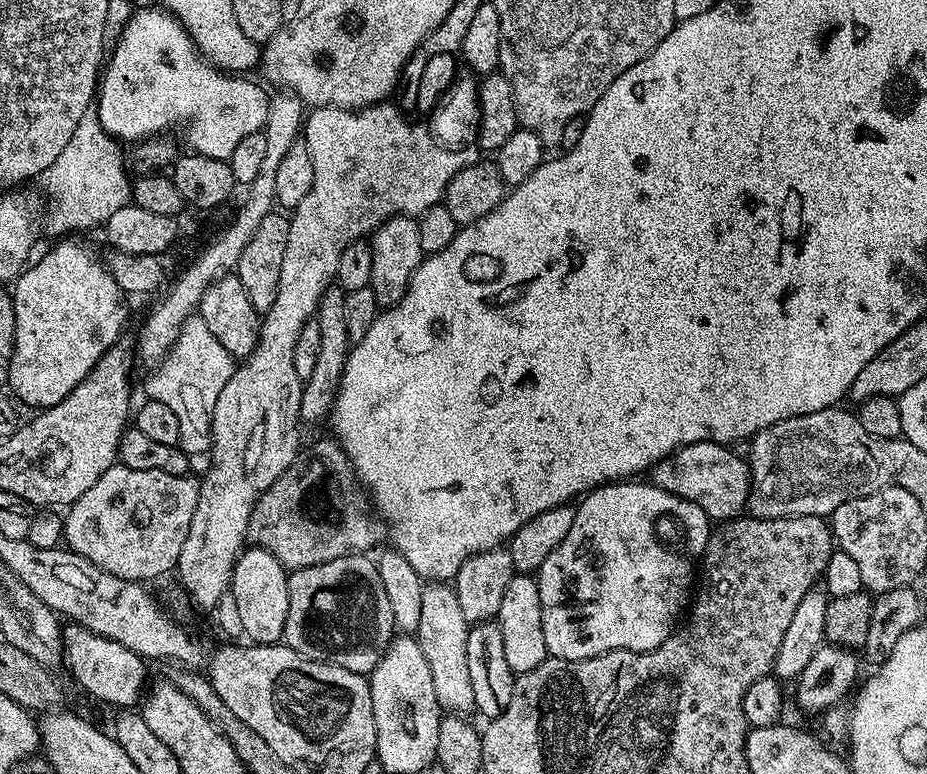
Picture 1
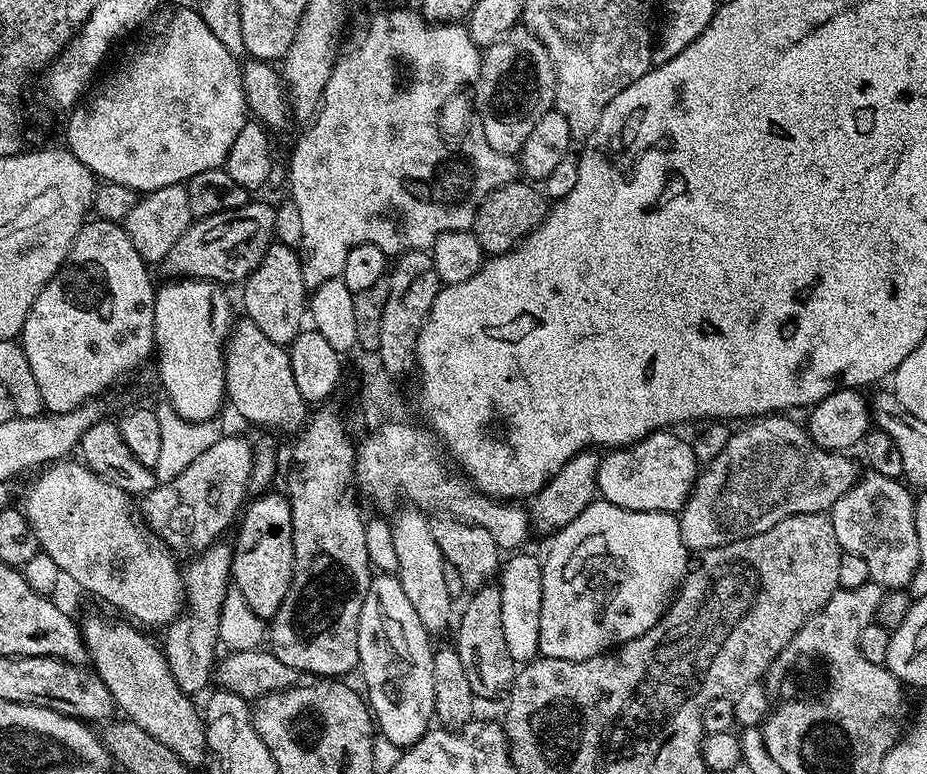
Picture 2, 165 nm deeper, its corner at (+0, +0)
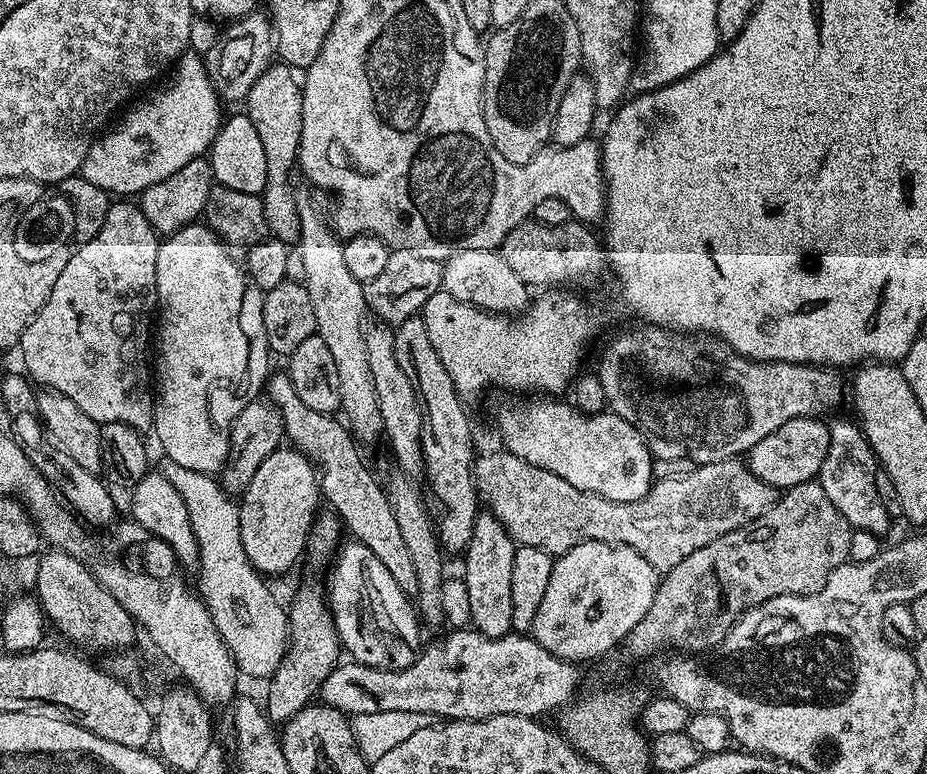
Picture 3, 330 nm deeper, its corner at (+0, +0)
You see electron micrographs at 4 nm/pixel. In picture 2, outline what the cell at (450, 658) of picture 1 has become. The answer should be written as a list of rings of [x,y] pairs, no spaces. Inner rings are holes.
[[[404,506],[395,513],[391,525],[394,550],[398,554],[395,575],[400,577],[402,590],[406,590],[406,598],[410,598],[415,612],[418,613],[418,618],[422,618],[424,629],[430,634],[436,634],[436,632],[442,631],[448,623],[450,623],[449,625],[453,623],[454,597],[446,590],[445,574],[442,571],[445,559],[438,542],[434,542],[429,517],[419,509]]]

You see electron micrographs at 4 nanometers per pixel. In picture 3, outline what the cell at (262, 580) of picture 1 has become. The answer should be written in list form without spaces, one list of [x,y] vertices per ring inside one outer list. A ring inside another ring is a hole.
[[[281,446],[258,466],[250,486],[238,500],[242,546],[257,572],[268,578],[280,576],[290,571],[300,556],[302,560],[319,504],[322,497],[315,467],[295,448]]]

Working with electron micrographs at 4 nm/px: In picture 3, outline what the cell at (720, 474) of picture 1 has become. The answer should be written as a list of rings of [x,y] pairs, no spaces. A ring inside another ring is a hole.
[[[520,398],[517,404],[504,404],[496,412],[496,428],[500,431],[503,451],[514,454],[530,466],[540,466],[566,478],[570,486],[598,494],[610,502],[638,502],[652,489],[654,475],[652,464],[654,457],[644,441],[644,435],[626,418],[618,418],[611,410],[596,413],[594,416],[581,415],[579,409],[571,403],[563,404],[560,398]]]

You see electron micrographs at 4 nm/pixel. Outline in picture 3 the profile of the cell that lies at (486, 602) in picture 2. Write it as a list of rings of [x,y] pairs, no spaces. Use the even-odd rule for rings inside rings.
[[[484,510],[477,515],[472,537],[462,553],[462,579],[470,596],[471,627],[484,636],[498,638],[512,632],[512,595],[510,581],[514,570],[514,554],[518,545],[498,522],[494,513]]]

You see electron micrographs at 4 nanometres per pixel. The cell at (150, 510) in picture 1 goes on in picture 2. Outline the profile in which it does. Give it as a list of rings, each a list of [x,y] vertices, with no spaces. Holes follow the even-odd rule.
[[[221,435],[219,440],[204,454],[191,462],[186,470],[178,474],[172,481],[157,483],[154,490],[150,490],[142,498],[142,519],[149,532],[164,545],[165,548],[181,557],[191,557],[193,554],[204,552],[210,545],[217,543],[220,536],[228,527],[233,527],[234,521],[241,515],[242,507],[245,505],[244,494],[250,490],[252,483],[252,458],[254,455],[254,444],[243,440],[240,436]]]

